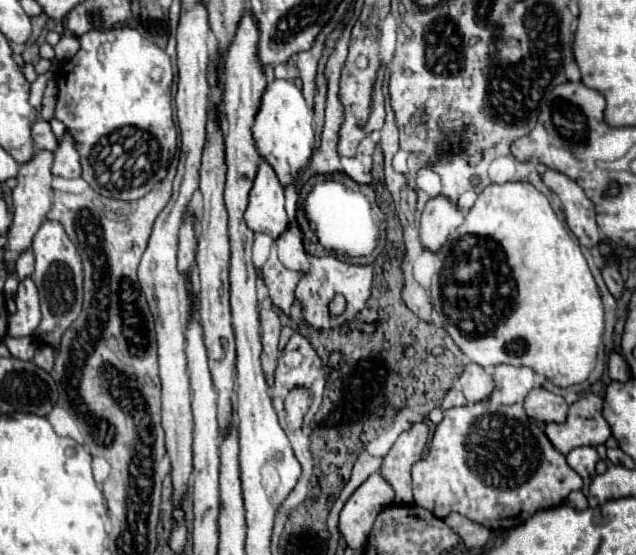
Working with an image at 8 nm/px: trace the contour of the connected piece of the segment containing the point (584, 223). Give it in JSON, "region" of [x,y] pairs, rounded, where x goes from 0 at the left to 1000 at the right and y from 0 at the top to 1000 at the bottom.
{"region":[[[857,305],[851,312],[851,323],[882,359],[888,398],[895,413],[907,423],[910,438],[920,445],[939,445],[945,423],[936,402],[936,377],[917,341],[876,305]]]}

